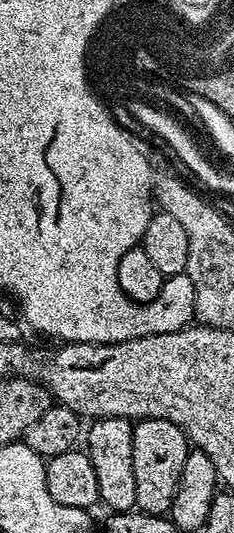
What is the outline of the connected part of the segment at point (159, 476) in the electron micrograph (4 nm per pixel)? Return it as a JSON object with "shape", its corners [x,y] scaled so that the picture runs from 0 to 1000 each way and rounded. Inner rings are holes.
{"shape":[[[615,782],[573,792],[568,809],[568,893],[585,904],[577,955],[598,962],[645,962],[688,970],[731,961],[739,929],[774,899],[774,876],[808,848],[799,818],[774,801],[705,786]]]}

